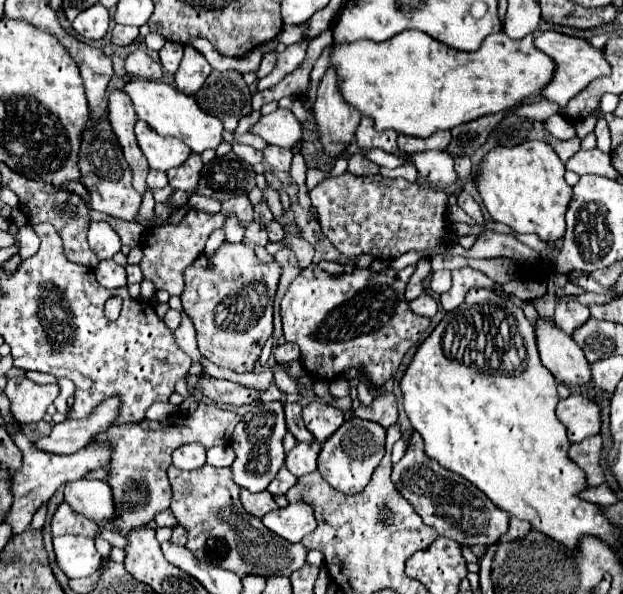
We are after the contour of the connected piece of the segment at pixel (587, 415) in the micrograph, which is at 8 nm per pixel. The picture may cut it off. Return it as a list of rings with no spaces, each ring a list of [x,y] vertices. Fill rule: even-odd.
[[[570,395],[568,399],[560,399],[556,415],[568,429],[570,443],[580,443],[600,433],[600,407],[588,397]]]

